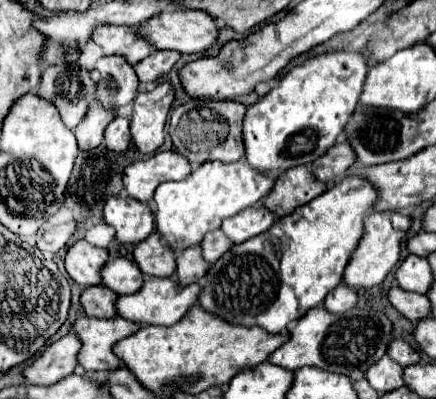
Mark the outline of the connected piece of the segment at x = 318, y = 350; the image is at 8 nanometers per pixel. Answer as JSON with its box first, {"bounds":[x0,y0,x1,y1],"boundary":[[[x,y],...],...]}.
{"bounds":[267,305,393,381],"boundary":[[[317,305],[297,321],[297,325],[289,331],[289,341],[273,351],[267,361],[287,371],[295,371],[299,367],[319,367],[333,373],[343,373],[351,381],[357,381],[385,355],[385,349],[393,339],[391,327],[391,321],[381,311],[351,309],[343,315],[335,315],[327,313],[323,305]]]}

